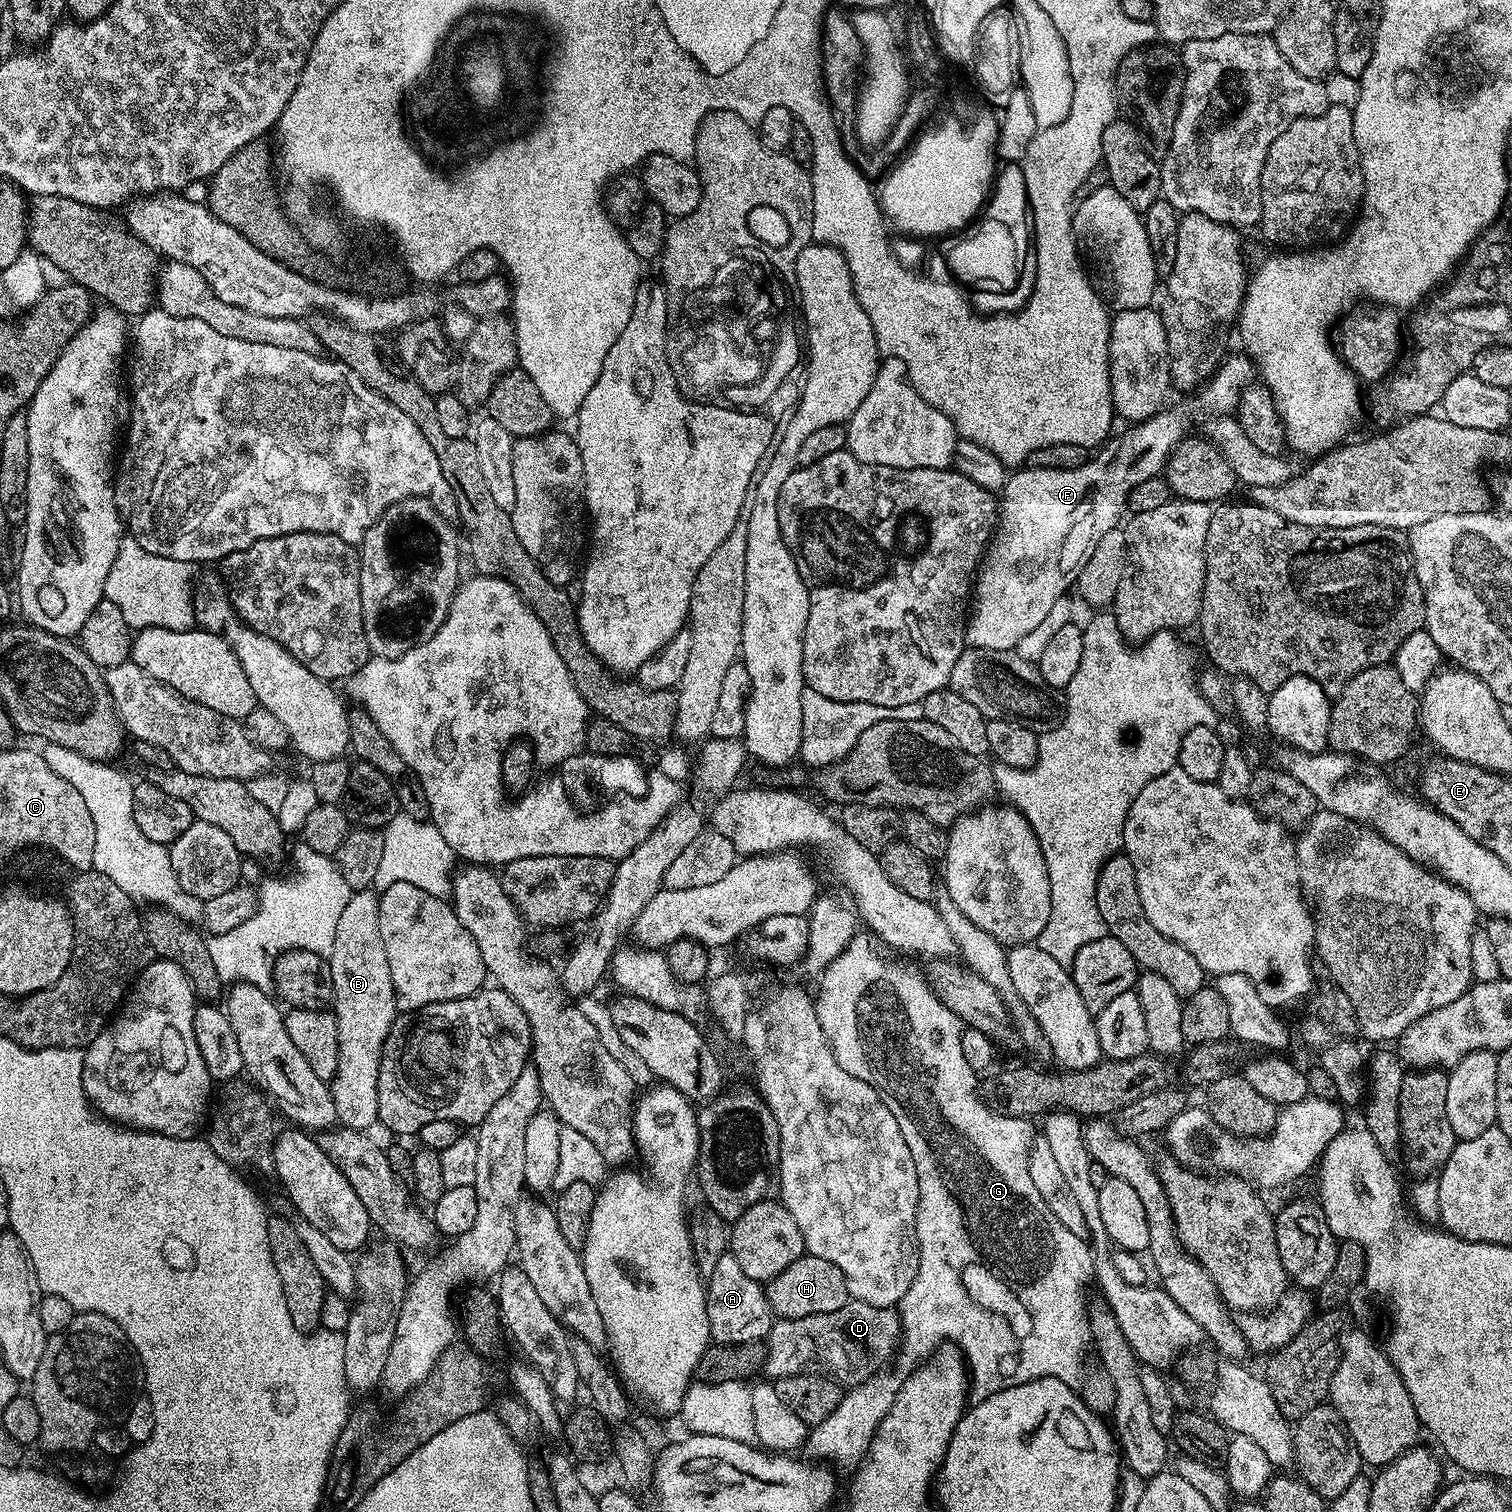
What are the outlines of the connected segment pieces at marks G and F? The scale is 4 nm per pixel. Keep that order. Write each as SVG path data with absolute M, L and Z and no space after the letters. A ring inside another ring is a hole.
M857 934L855 938L846 946L846 950L842 950L842 954L838 958L834 958L834 962L830 962L830 966L826 966L824 971L819 973L818 980L820 980L820 989L814 992L814 1003L816 1005L816 1017L818 1022L822 1026L822 1030L826 1034L826 1038L830 1042L830 1046L834 1050L834 1058L838 1058L838 1066L842 1066L842 1070L846 1070L846 1074L854 1074L854 1078L858 1078L862 1082L866 1082L870 1086L874 1086L874 1090L878 1094L878 1098L882 1098L882 1102L886 1106L886 1110L890 1110L890 1114L894 1114L894 1119L898 1122L898 1130L902 1130L902 1138L906 1138L906 1146L910 1146L910 1158L914 1158L914 1170L918 1170L918 1210L916 1211L916 1251L919 1252L918 1258L918 1270L914 1274L914 1282L910 1282L910 1290L906 1290L906 1294L900 1300L898 1305L898 1311L900 1314L900 1346L898 1349L898 1355L894 1360L894 1367L891 1370L881 1370L875 1372L870 1378L866 1378L861 1384L853 1384L841 1395L838 1406L834 1406L834 1410L830 1410L830 1414L826 1418L822 1418L822 1422L811 1425L808 1433L808 1442L806 1445L806 1452L809 1452L809 1457L815 1458L820 1462L827 1462L829 1465L835 1466L837 1469L849 1468L849 1470L855 1469L863 1460L865 1452L868 1450L868 1446L874 1434L878 1430L878 1426L882 1422L882 1418L886 1418L886 1414L894 1398L898 1394L898 1390L904 1384L904 1379L911 1376L916 1371L917 1367L929 1359L939 1349L942 1342L951 1342L956 1345L964 1354L964 1362L968 1366L970 1373L970 1396L973 1401L979 1402L990 1398L990 1394L998 1394L998 1390L1006 1390L1010 1386L1018 1386L1022 1382L1030 1382L1034 1378L1039 1376L1053 1376L1058 1378L1062 1382L1076 1386L1081 1383L1082 1371L1080 1367L1084 1364L1084 1351L1089 1351L1092 1341L1092 1321L1090 1319L1090 1300L1084 1297L1084 1287L1087 1286L1088 1280L1093 1279L1094 1273L1092 1270L1092 1250L1089 1241L1083 1236L1074 1234L1070 1230L1066 1230L1066 1226L1062 1226L1062 1222L1058 1222L1058 1218L1054 1218L1054 1210L1050 1210L1050 1206L1046 1206L1046 1202L1042 1198L1042 1194L1038 1194L1038 1189L1034 1187L1034 1181L1030 1178L1030 1162L1028 1161L1028 1154L1032 1151L1034 1143L1034 1135L1032 1136L1032 1124L1031 1119L1022 1116L1003 1116L998 1114L992 1108L987 1108L984 1105L984 1101L980 1099L980 1093L978 1091L978 1073L972 1069L970 1062L966 1062L965 1056L962 1054L962 1025L958 1017L949 1010L937 996L932 993L932 989L928 987L928 981L923 975L920 976L916 972L911 972L908 968L903 968L900 964L891 964L882 953L876 949L877 941L868 934Z
M1231 356L1200 385L1191 398L1184 398L1181 404L1169 403L1150 419L1133 423L1126 434L1105 440L1082 466L1074 470L1046 470L1024 466L1009 475L998 500L998 523L974 577L974 599L966 620L966 640L971 647L982 650L1015 649L1016 644L1053 609L1054 602L1069 595L1080 576L1082 566L1090 562L1094 546L1106 538L1111 528L1121 523L1120 515L1125 515L1130 490L1139 483L1146 482L1146 478L1154 478L1163 473L1169 454L1189 435L1188 427L1195 422L1196 415L1201 412L1202 417L1211 418L1235 413L1236 404L1247 386L1244 383L1244 361L1248 356Z

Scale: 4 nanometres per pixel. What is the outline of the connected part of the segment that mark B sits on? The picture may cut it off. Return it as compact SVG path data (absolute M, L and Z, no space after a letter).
M356 890L353 891L351 898L346 902L346 906L342 906L342 915L338 918L338 930L334 930L334 946L332 952L326 957L330 966L330 974L334 978L334 1011L336 1021L338 1022L338 1070L334 1074L334 1078L330 1082L332 1089L332 1097L334 1098L334 1110L336 1111L336 1119L343 1127L359 1128L361 1130L371 1129L371 1124L375 1125L378 1121L378 1062L382 1058L382 1046L386 1042L386 1034L390 1034L390 1026L396 1020L398 1009L396 1007L396 991L394 990L394 982L390 978L390 962L386 962L386 946L382 946L382 934L378 934L378 906L380 905L380 897L372 890Z

